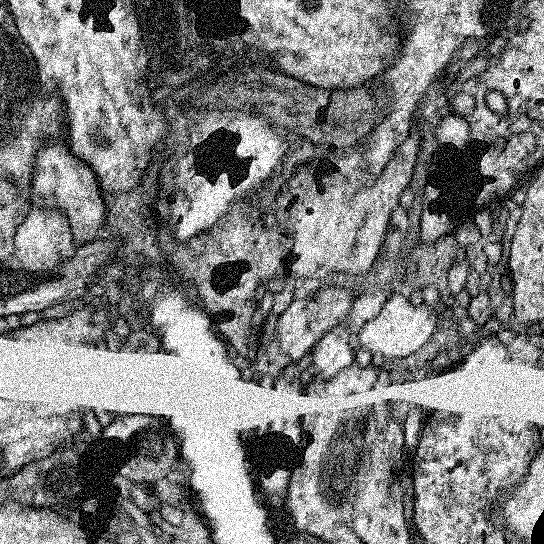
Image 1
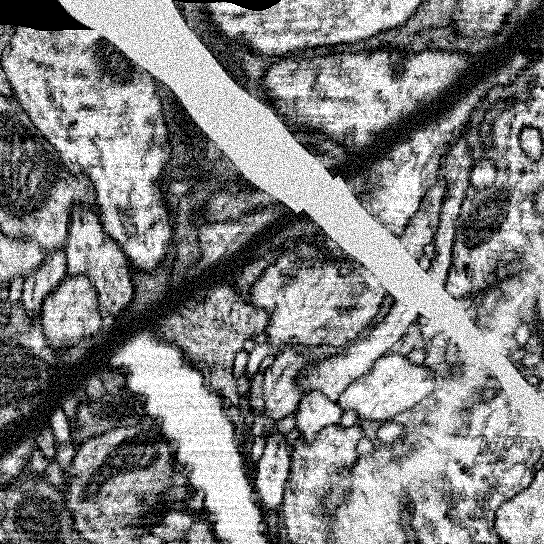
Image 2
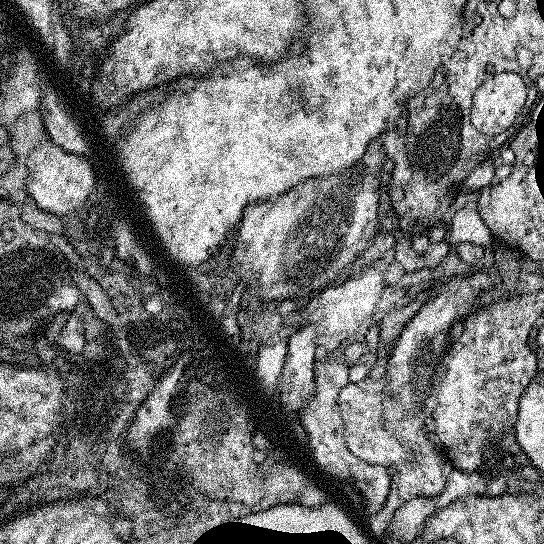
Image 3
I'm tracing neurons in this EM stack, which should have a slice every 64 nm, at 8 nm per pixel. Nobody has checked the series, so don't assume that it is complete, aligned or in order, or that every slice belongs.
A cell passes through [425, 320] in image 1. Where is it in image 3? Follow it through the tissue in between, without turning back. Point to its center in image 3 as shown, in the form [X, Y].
[339, 312]

